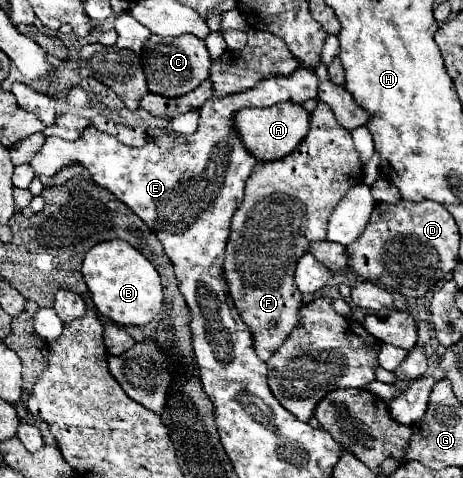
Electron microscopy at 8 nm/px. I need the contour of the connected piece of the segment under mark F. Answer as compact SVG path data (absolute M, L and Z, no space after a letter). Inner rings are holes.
M325 102L317 104L317 108L311 114L309 134L289 156L275 160L273 164L259 162L253 168L253 174L245 184L245 198L231 220L231 234L227 240L227 256L223 270L235 308L239 310L241 320L251 330L255 354L261 360L269 360L277 352L277 348L287 340L293 328L301 324L301 308L305 304L303 304L303 294L297 292L295 286L297 260L309 252L309 244L325 240L331 212L347 194L347 190L361 182L363 182L363 170L359 166L359 156L353 146L351 132L347 132L335 122L335 116Z

